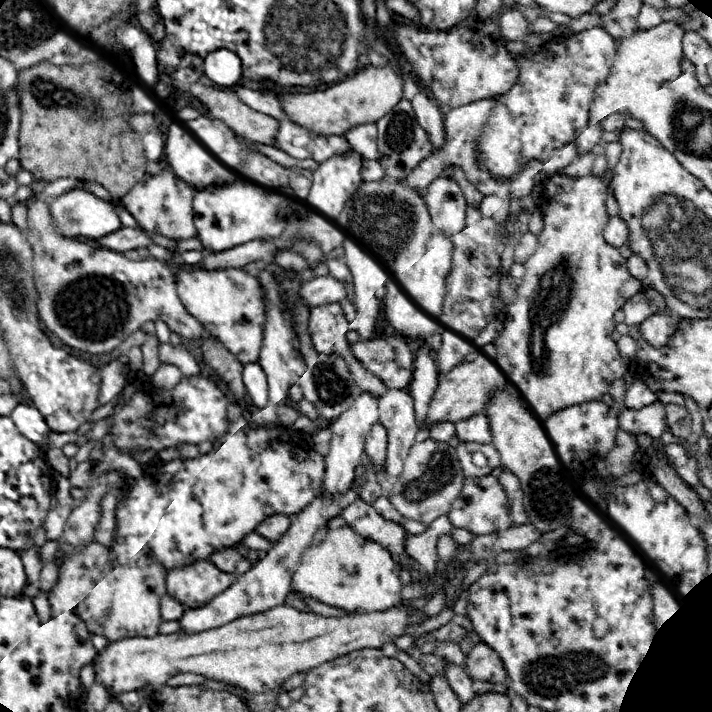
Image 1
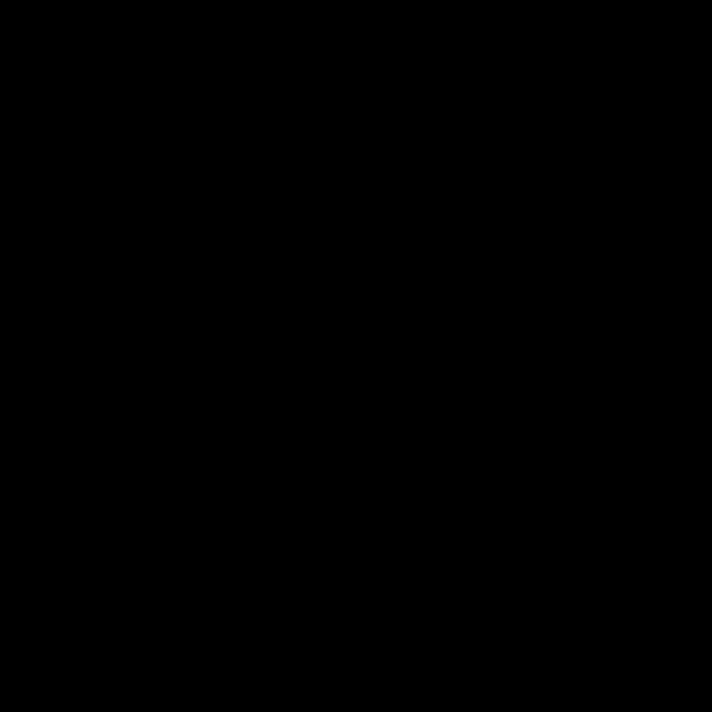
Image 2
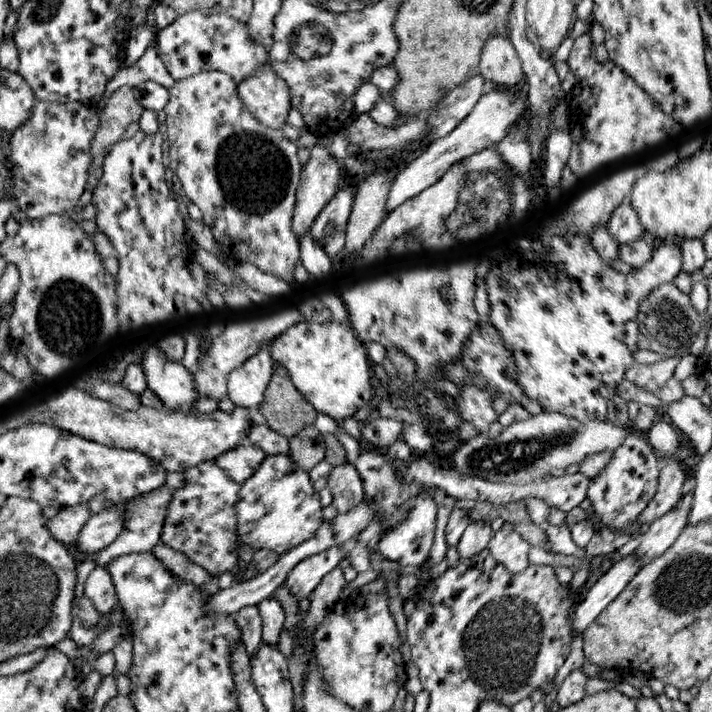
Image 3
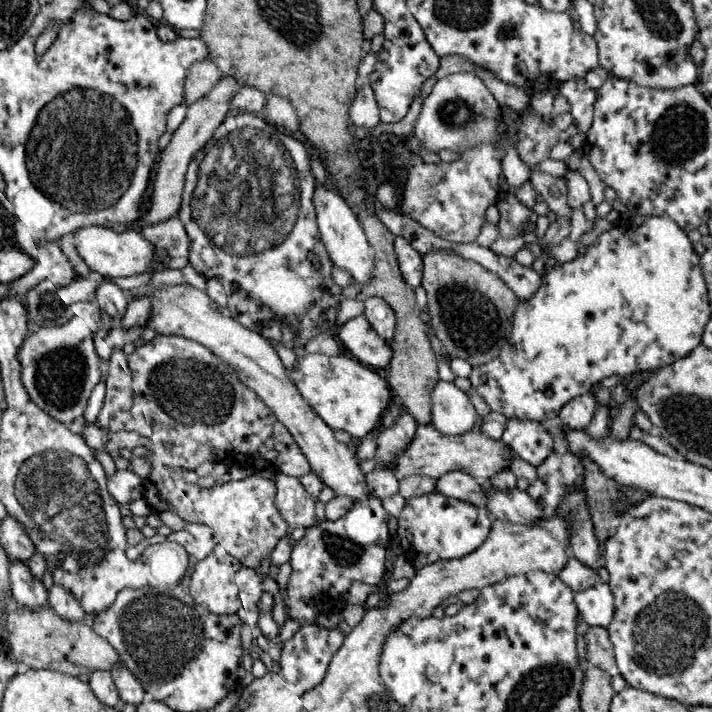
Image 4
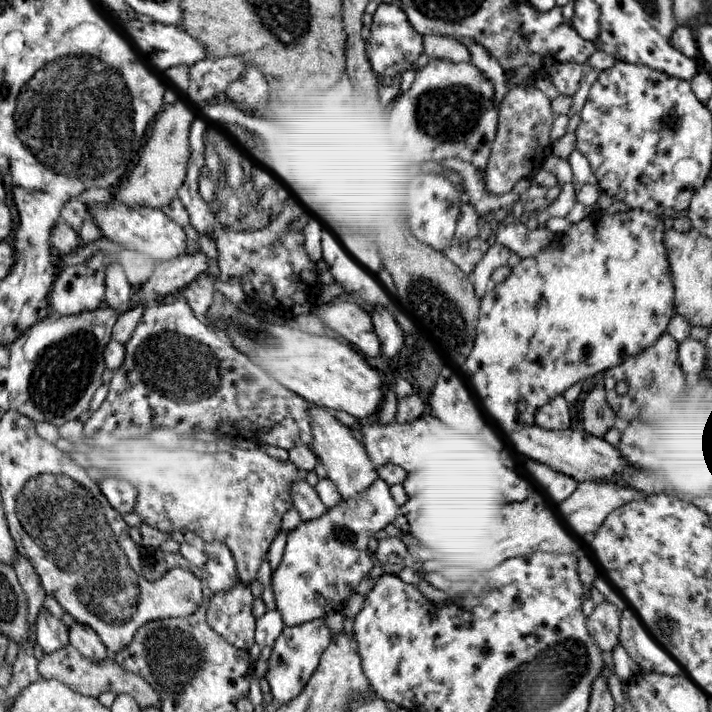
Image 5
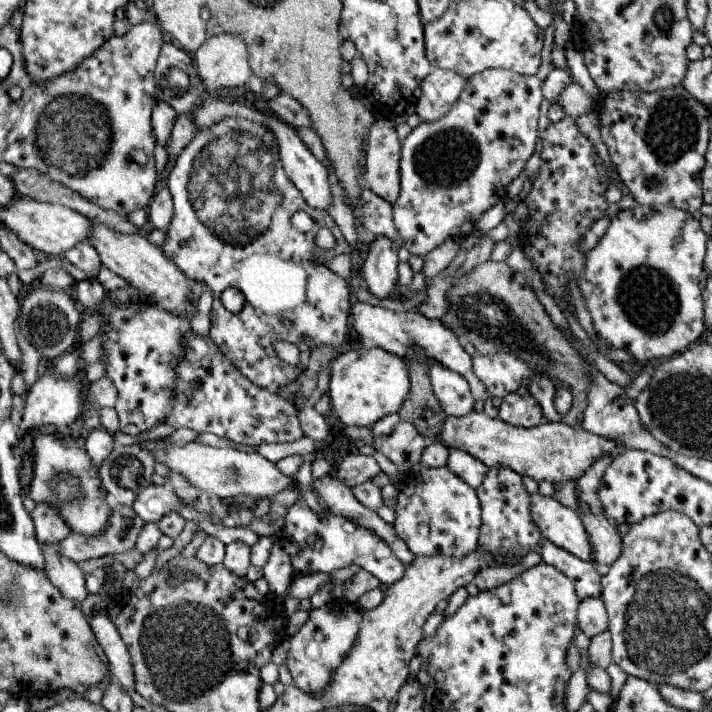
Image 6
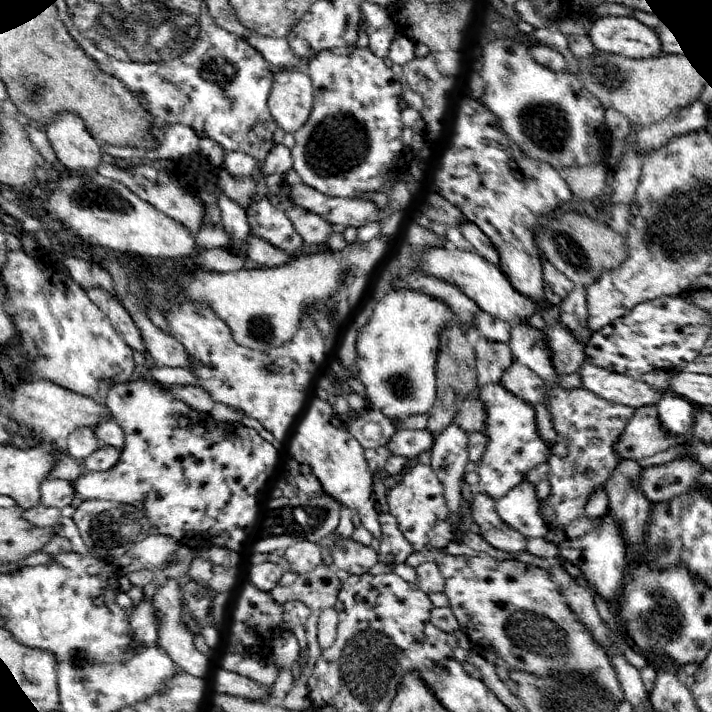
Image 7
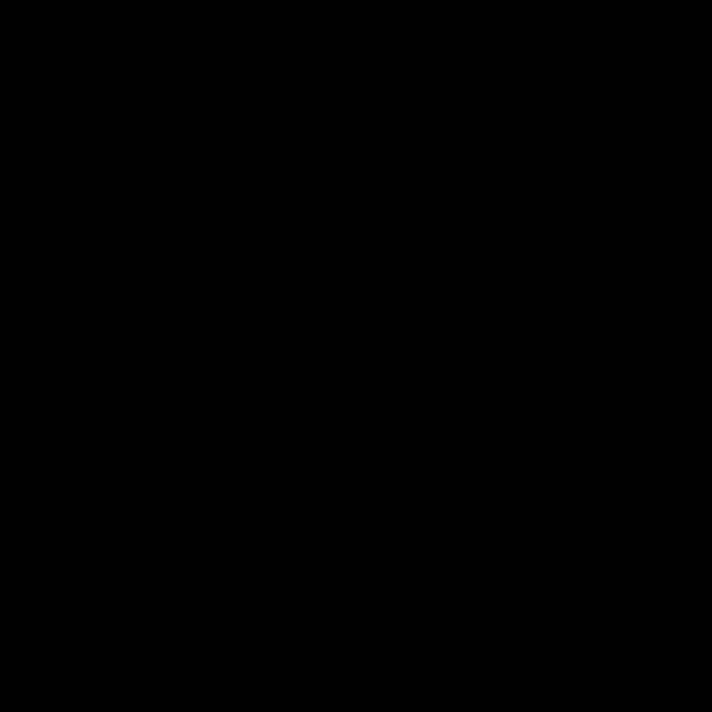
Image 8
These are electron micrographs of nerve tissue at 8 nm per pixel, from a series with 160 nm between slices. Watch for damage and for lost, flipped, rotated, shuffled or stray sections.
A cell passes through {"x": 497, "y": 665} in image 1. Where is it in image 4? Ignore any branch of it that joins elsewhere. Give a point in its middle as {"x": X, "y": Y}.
{"x": 598, "y": 650}

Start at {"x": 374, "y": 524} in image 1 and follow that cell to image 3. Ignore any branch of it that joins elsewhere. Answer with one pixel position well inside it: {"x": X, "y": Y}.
{"x": 172, "y": 384}

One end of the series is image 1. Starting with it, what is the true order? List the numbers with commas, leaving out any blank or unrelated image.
1, 5, 4, 6, 3, 7

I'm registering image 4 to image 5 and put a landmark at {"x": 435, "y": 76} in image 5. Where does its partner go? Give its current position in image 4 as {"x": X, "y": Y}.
{"x": 449, "y": 84}

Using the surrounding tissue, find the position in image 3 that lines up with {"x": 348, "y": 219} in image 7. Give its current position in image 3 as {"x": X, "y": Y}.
{"x": 291, "y": 255}

